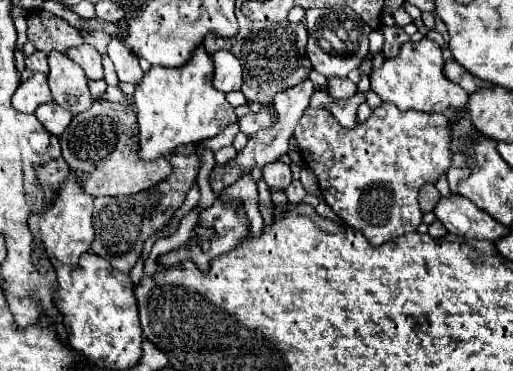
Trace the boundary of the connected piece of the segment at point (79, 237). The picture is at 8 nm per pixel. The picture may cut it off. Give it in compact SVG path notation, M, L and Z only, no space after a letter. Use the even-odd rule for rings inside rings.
M72 174L64 184L62 190L54 202L54 206L46 214L30 214L30 230L34 236L34 248L32 248L32 264L40 274L46 274L46 268L40 266L42 254L48 260L58 260L68 266L78 266L78 258L84 252L90 252L90 244L94 242L94 228L92 228L92 196L82 194L78 178Z

